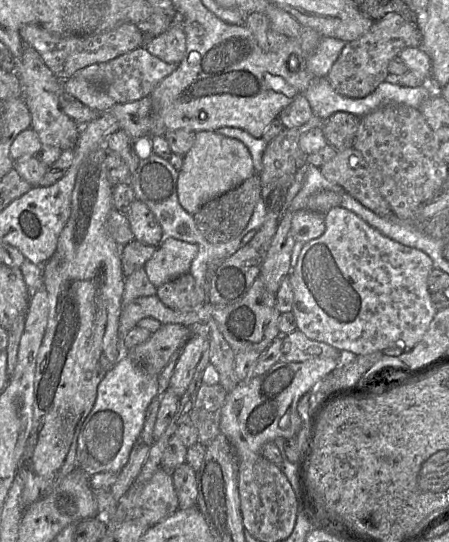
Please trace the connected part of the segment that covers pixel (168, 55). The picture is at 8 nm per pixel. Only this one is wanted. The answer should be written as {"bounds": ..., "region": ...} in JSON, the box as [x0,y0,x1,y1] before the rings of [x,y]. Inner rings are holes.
{"bounds":[144,24,186,64],"region":[[[172,24],[160,35],[146,40],[144,47],[166,63],[179,64],[186,52],[186,35],[182,25]]]}

